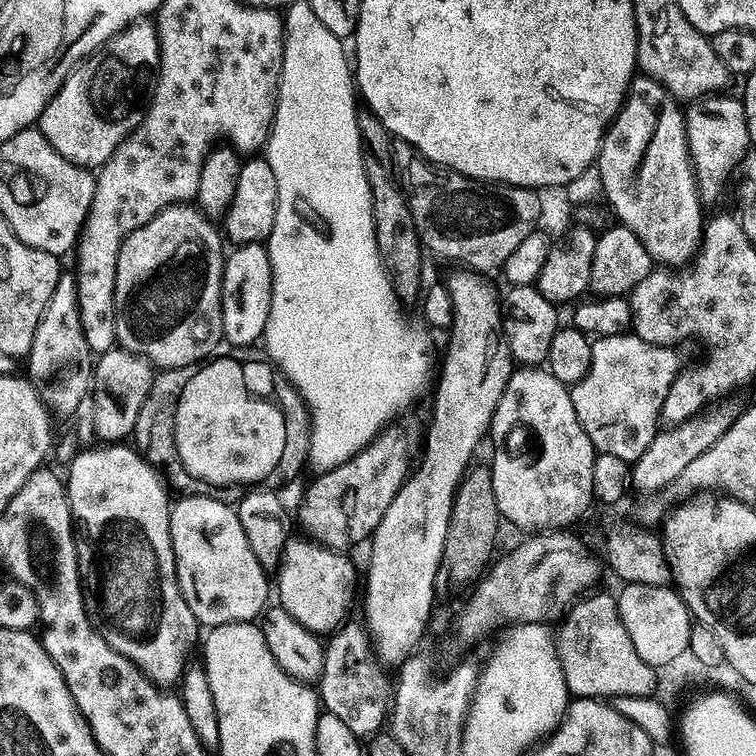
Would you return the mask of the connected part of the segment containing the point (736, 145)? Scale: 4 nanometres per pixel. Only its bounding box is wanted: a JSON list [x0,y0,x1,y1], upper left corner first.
[684,94,750,205]

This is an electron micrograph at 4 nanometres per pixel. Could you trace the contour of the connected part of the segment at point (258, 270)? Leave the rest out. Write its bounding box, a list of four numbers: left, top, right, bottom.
[220,243,272,344]

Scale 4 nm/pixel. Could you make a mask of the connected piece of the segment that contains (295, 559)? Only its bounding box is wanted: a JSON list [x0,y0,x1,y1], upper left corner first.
[274,535,358,634]

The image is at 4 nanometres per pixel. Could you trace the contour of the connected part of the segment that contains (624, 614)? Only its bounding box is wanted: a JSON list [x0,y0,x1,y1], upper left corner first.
[616,584,694,666]

